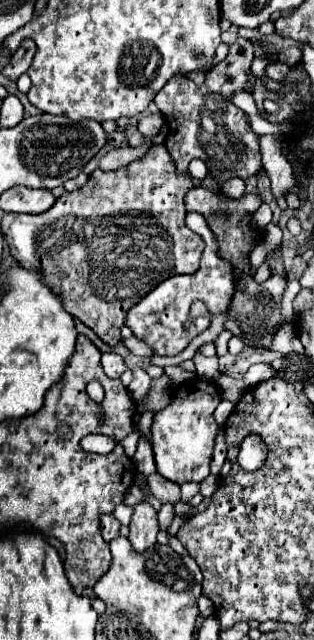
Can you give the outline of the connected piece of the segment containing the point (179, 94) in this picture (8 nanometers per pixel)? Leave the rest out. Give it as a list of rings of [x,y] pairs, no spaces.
[[[237,38],[237,42],[229,46],[227,58],[217,66],[213,66],[213,70],[209,70],[201,86],[197,86],[185,76],[177,76],[171,78],[161,92],[157,92],[155,104],[169,128],[165,136],[165,146],[169,154],[173,154],[173,160],[177,162],[177,170],[189,176],[195,186],[198,186],[199,182],[188,172],[189,163],[193,158],[201,158],[207,164],[209,174],[213,174],[213,178],[217,178],[217,182],[221,184],[225,184],[229,178],[235,176],[245,180],[261,170],[257,136],[249,130],[245,114],[239,108],[235,108],[229,100],[235,90],[249,86],[251,60],[253,60],[251,42],[245,38]]]

